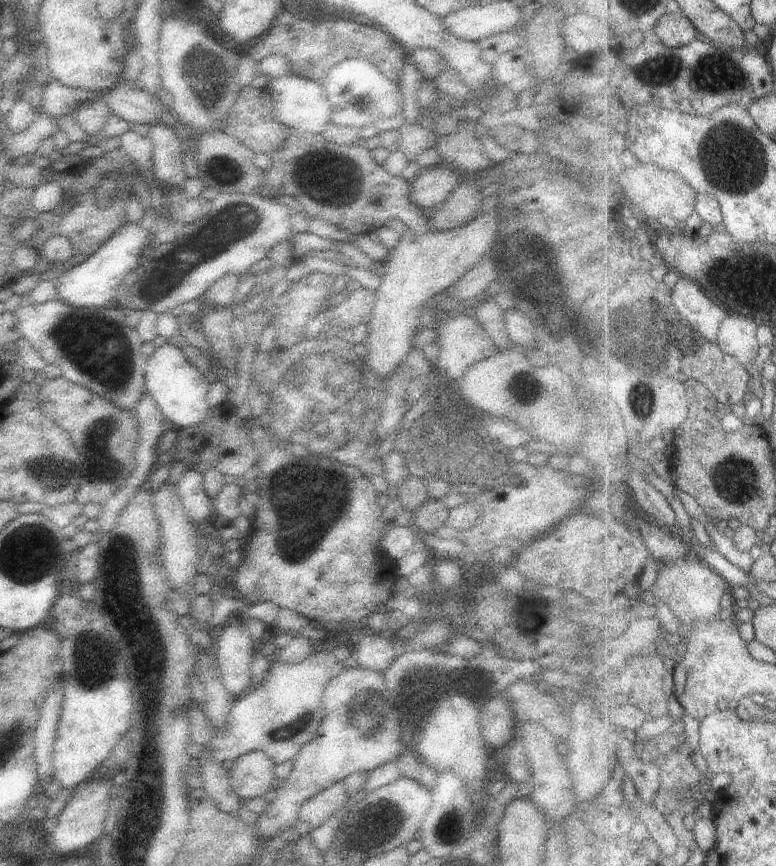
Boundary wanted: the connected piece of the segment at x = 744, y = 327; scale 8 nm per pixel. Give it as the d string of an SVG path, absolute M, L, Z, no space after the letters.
M729 316L719 326L719 334L715 344L723 352L734 356L745 366L749 367L760 354L759 342L755 338L759 322L745 316Z

